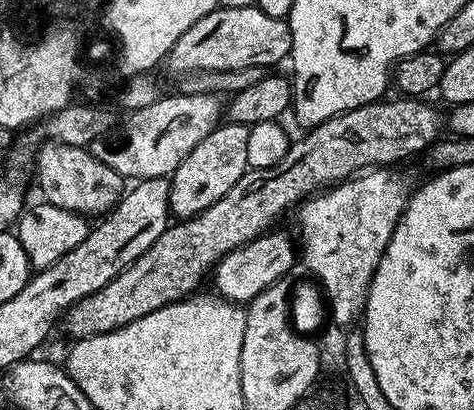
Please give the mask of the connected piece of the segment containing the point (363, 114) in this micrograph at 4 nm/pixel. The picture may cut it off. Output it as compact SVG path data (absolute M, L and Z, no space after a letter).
M400 96L400 101L387 101L380 99L369 103L365 107L357 107L348 113L342 113L336 117L330 117L313 129L308 129L302 135L303 138L292 140L289 151L281 163L264 169L248 169L233 187L213 207L201 211L195 217L176 220L168 224L167 230L160 235L157 243L145 251L145 255L138 257L128 269L121 271L101 291L81 299L72 305L65 314L65 322L71 328L72 338L92 337L108 333L114 329L125 327L161 307L171 305L175 301L182 301L196 292L195 289L203 280L208 280L209 274L218 265L223 257L229 255L234 249L240 249L243 245L263 236L272 228L271 225L278 217L283 217L287 212L294 210L303 204L309 197L322 193L324 189L330 189L333 185L339 185L343 181L349 181L352 177L370 171L376 167L395 167L406 157L415 157L426 154L427 150L440 140L444 132L445 121L431 105L426 105L426 100L416 99L411 96Z

